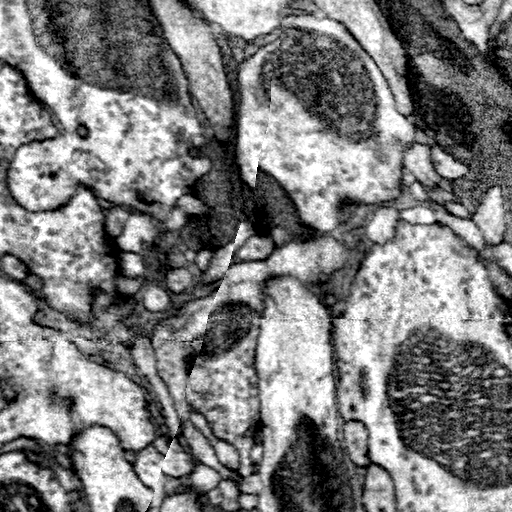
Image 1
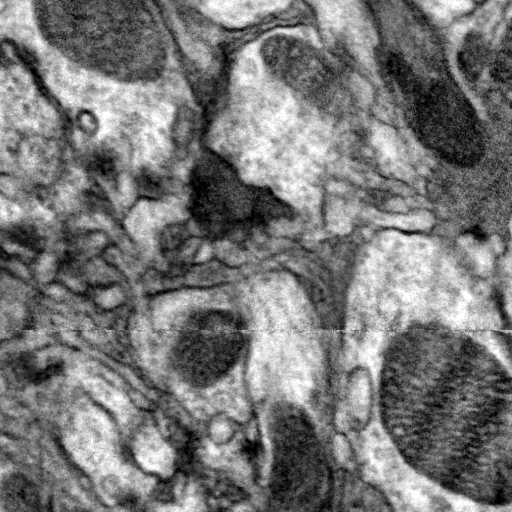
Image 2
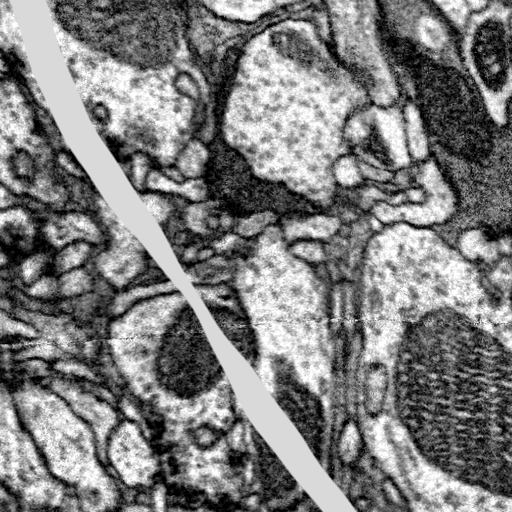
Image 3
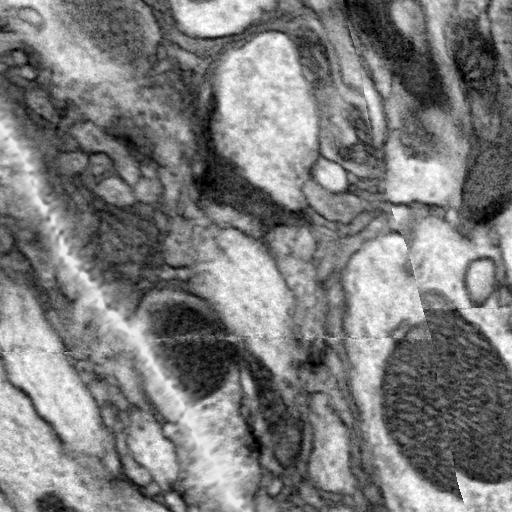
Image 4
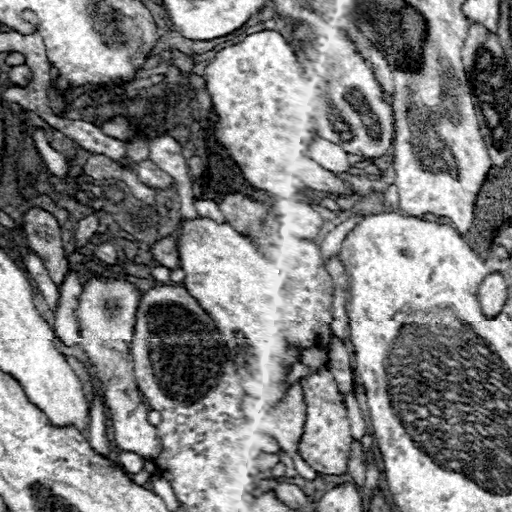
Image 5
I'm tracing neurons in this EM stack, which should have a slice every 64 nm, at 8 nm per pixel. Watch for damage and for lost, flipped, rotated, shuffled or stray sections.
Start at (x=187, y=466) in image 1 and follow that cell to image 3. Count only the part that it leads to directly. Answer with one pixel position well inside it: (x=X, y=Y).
(x=136, y=463)

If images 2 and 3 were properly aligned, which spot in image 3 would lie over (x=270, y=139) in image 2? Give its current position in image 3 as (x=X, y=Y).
(x=283, y=132)

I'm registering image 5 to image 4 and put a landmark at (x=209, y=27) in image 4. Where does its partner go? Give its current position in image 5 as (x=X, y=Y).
(x=207, y=28)

